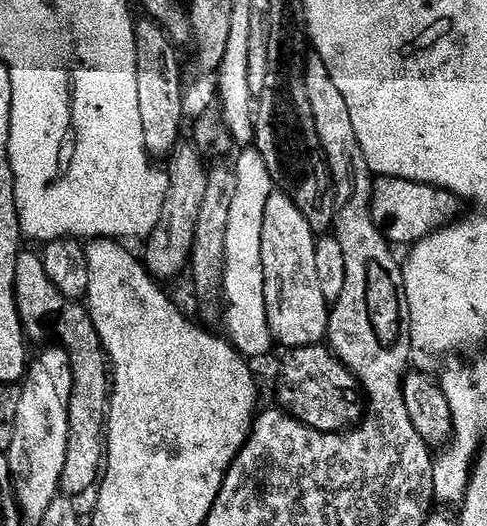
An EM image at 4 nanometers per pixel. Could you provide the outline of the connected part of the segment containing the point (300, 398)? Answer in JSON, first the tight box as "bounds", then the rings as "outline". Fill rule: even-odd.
{"bounds":[278,350,366,432],"outline":[[[294,350],[282,364],[282,385],[278,388],[278,400],[283,409],[295,420],[321,432],[340,432],[362,423],[366,410],[366,397],[357,378],[344,367],[341,360],[331,359],[326,368],[326,380],[318,373],[322,360],[314,354]]]}

